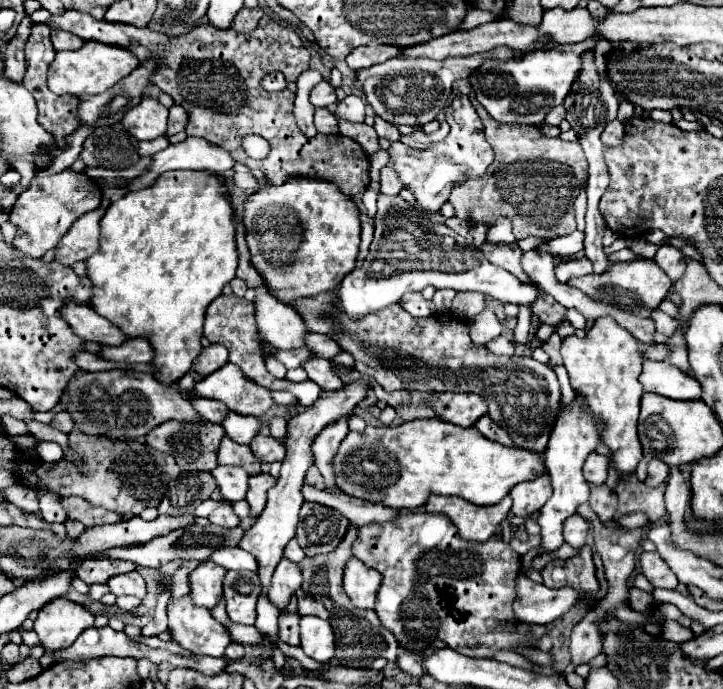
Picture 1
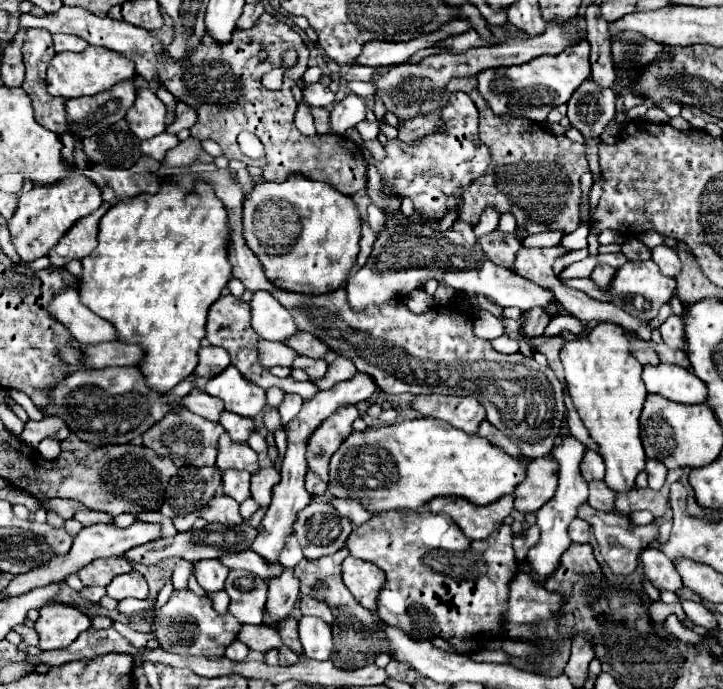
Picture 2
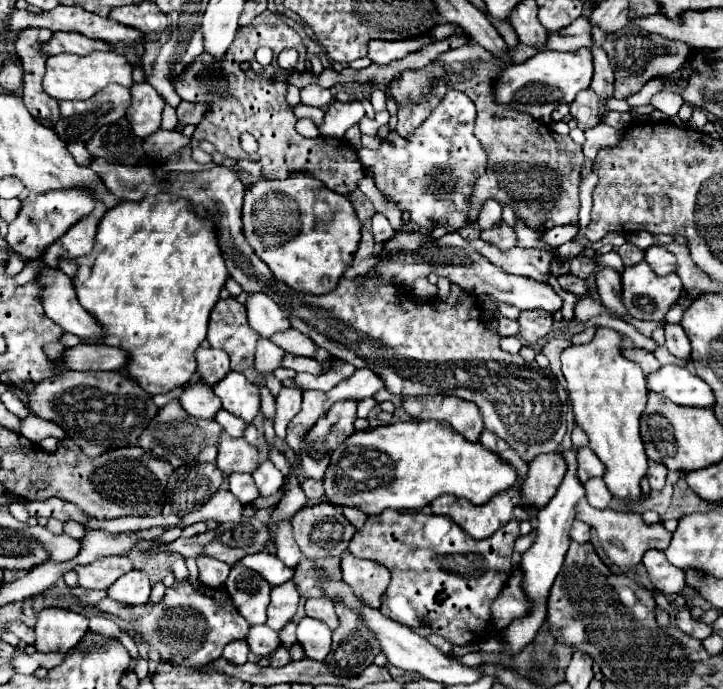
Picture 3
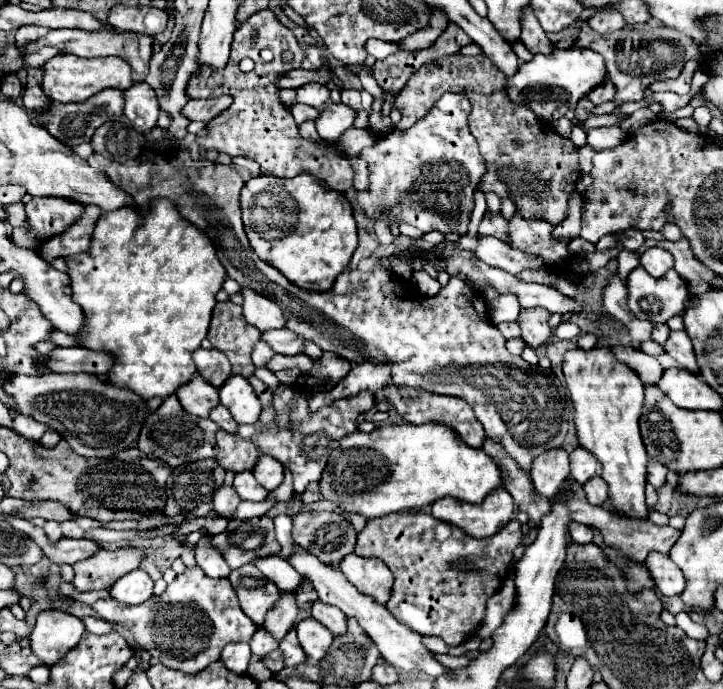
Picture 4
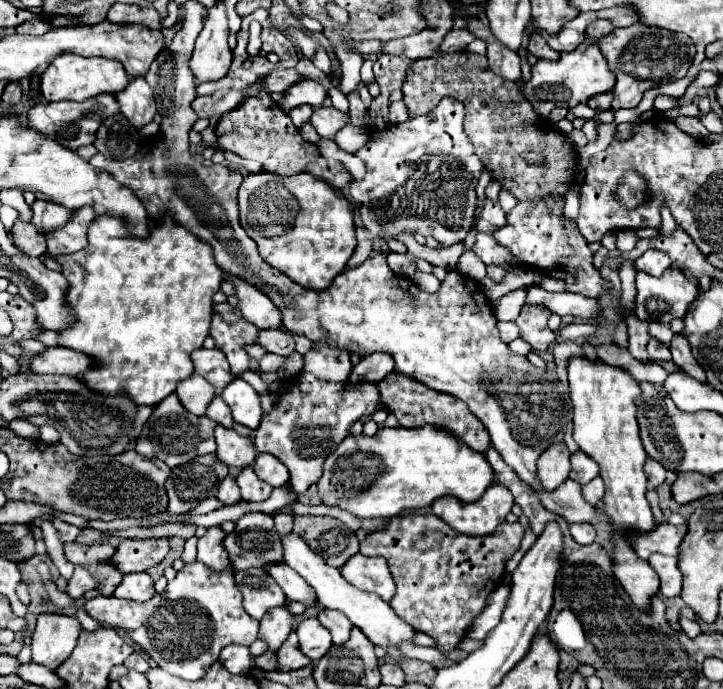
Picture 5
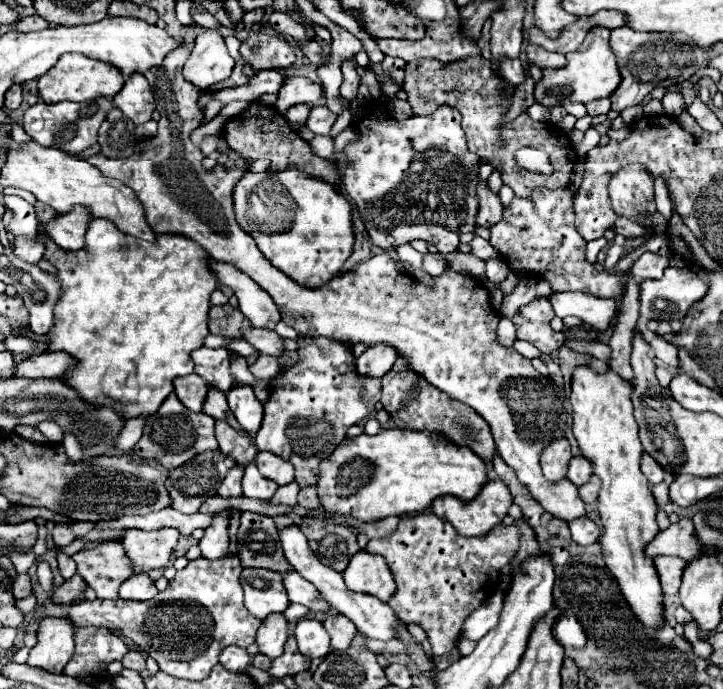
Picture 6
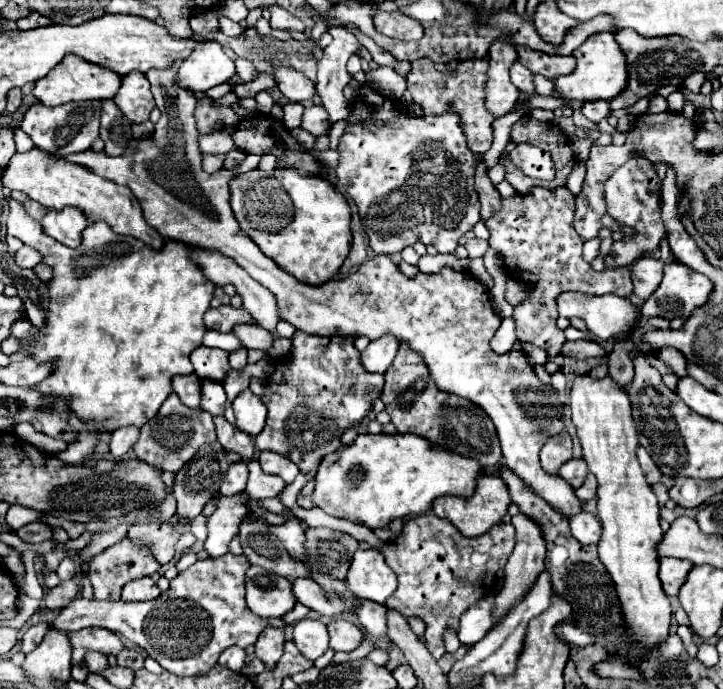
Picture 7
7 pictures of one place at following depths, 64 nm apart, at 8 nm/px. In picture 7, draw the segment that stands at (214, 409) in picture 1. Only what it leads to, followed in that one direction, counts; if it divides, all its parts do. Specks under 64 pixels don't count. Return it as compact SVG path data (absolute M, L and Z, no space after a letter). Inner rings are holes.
M196 374L174 376L172 378L174 394L190 408L200 408L200 378Z

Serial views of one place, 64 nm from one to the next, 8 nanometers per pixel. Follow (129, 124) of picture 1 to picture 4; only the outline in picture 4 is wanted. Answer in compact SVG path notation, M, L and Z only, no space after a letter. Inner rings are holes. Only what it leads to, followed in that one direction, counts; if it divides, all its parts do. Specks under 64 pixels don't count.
M134 82L124 90L124 116L138 132L150 132L156 126L160 106L154 90L146 82Z

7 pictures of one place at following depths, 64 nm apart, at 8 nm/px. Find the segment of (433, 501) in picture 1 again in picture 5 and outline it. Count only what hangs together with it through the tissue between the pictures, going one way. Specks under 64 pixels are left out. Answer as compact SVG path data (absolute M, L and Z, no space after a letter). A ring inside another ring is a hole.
M490 484L480 500L464 504L454 496L442 496L432 504L432 512L466 536L488 536L506 520L514 504L510 490L504 484Z

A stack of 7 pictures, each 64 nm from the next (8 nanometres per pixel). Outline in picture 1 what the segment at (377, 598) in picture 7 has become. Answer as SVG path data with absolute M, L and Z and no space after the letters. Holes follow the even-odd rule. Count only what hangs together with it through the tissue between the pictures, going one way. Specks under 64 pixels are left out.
M350 558L348 566L344 566L344 590L358 608L368 610L374 608L380 582L382 582L380 572L366 566L358 558Z

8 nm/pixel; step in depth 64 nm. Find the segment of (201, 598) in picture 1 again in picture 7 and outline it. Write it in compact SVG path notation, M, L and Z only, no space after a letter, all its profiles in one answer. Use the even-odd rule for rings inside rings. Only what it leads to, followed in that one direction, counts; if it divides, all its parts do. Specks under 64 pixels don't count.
M242 492L240 496L220 496L214 514L208 518L208 538L204 542L206 552L212 558L224 556L228 552L228 544L234 536L238 536L238 528L248 512L250 496Z

